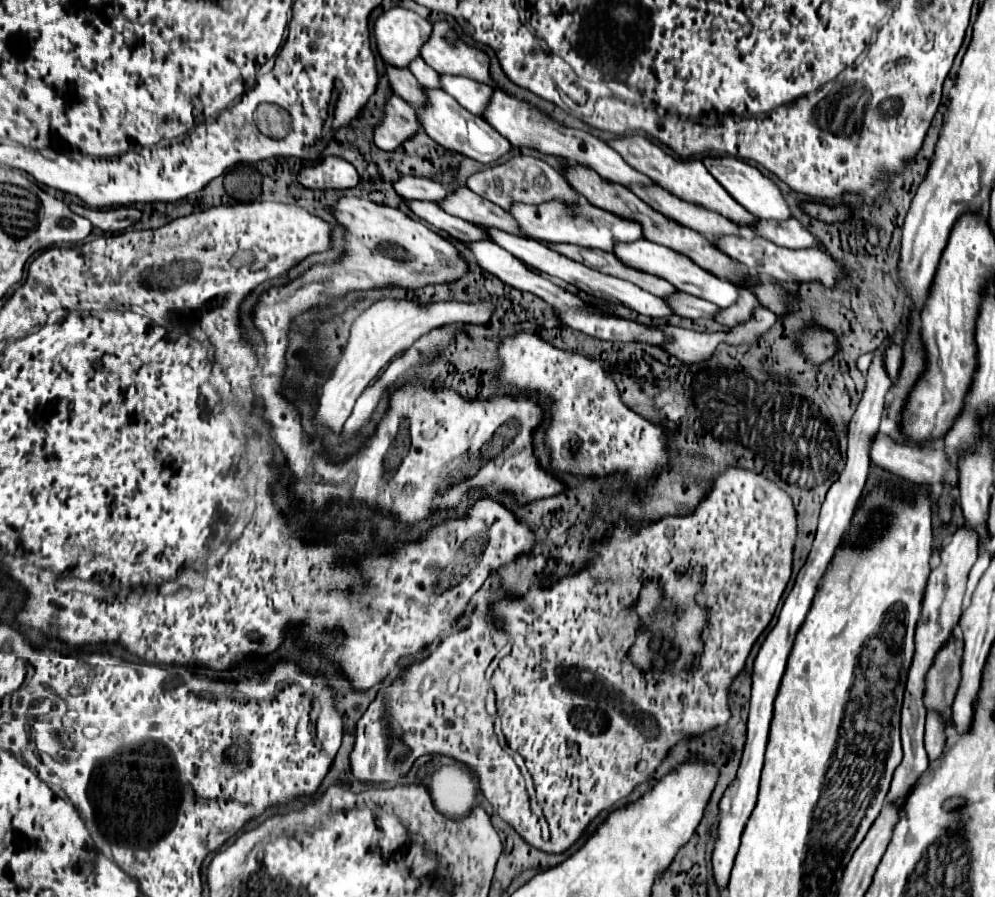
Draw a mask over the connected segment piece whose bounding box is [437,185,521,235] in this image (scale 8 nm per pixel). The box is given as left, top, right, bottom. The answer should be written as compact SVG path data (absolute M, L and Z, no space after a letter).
M459 185L453 187L453 191L449 191L449 195L443 201L439 201L437 205L443 211L457 215L469 223L481 223L487 227L503 229L513 235L521 235L517 229L517 223L505 209L475 195L469 187L459 187Z

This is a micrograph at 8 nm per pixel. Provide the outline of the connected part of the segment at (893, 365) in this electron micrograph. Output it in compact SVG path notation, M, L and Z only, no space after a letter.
M889 343L887 347L883 347L881 357L883 357L883 365L885 365L887 375L891 379L895 379L899 373L899 367L901 367L901 347L895 343Z

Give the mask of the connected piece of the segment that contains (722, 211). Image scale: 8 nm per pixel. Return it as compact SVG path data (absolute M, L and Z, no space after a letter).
M629 135L629 137L619 137L615 141L609 143L617 153L621 153L621 157L625 161L629 161L629 165L633 165L637 171L649 175L655 183L659 183L663 189L667 189L669 193L673 193L675 197L701 205L709 211L715 211L719 215L723 215L725 219L741 225L741 227L753 227L759 219L751 217L751 213L739 205L723 187L717 179L713 179L713 175L705 169L705 165L699 159L675 159L671 155L667 155L663 149L659 149L657 145L653 145L649 139L641 137L641 135Z

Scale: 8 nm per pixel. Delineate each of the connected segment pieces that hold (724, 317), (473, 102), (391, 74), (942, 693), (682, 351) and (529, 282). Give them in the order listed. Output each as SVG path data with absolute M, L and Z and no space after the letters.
M741 289L741 299L733 305L733 307L727 307L723 309L719 315L717 315L717 323L725 325L725 327L735 327L743 321L747 321L751 317L751 311L757 307L757 299L753 297L753 293L749 289Z
M441 75L441 89L449 93L461 107L467 111L481 115L485 103L491 97L491 87L479 81L473 81L469 77L453 77L453 75Z
M385 65L385 75L389 79L389 85L391 85L393 93L403 97L407 103L411 103L411 105L423 105L425 103L423 89L409 69Z
M953 635L947 645L937 653L931 671L927 673L927 691L925 691L925 707L939 709L945 713L945 719L951 725L951 703L961 679L961 655L963 641L957 641Z
M665 325L659 329L663 329L669 337L673 337L673 341L669 345L665 343L663 349L675 355L677 359L681 359L683 363L703 361L711 357L715 347L719 345L715 333L697 333L697 331L687 331L673 325Z
M483 239L483 241L465 243L465 245L467 245L467 249L475 255L475 259L477 259L477 263L479 263L479 267L481 267L483 271L487 271L487 273L491 273L491 275L499 277L503 283L507 283L507 285L511 285L511 287L515 287L515 289L521 289L521 291L531 291L533 295L541 297L545 303L549 303L549 305L551 305L551 307L555 307L555 309L567 309L567 307L583 305L583 301L581 301L577 295L571 295L571 293L563 291L561 287L553 285L549 279L545 279L545 277L541 277L541 275L537 275L537 273L529 271L525 263L521 263L517 257L513 257L509 251L501 249L501 247L499 247L499 245L495 245L493 241Z

